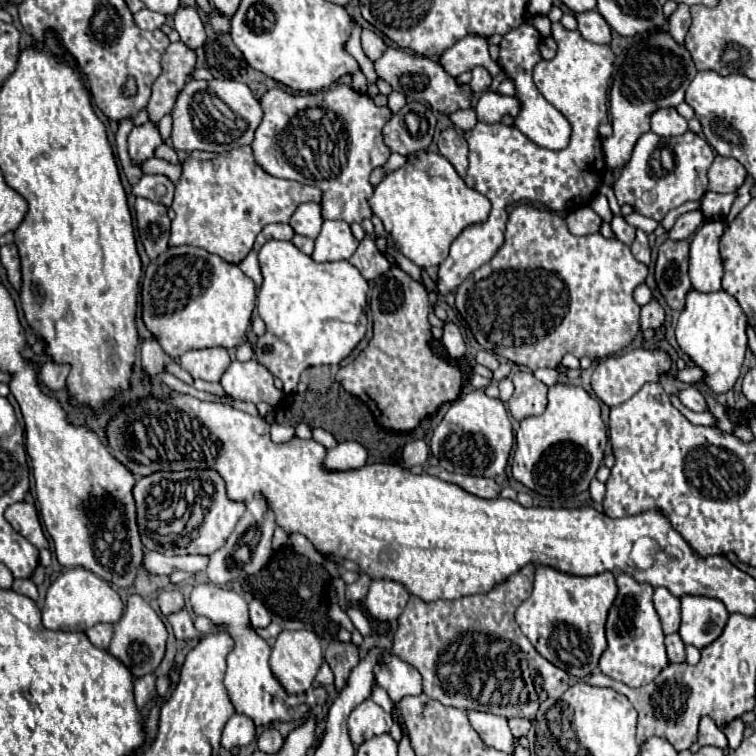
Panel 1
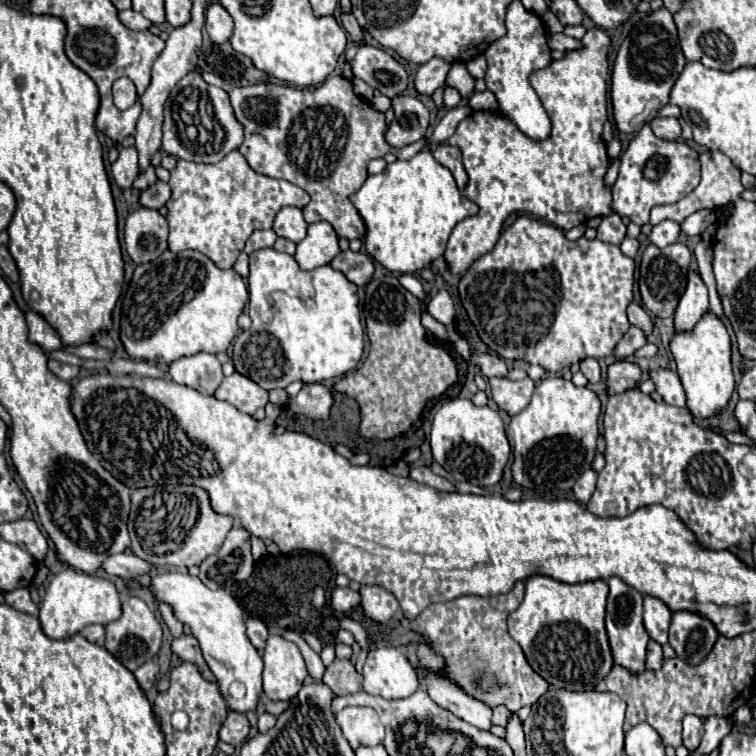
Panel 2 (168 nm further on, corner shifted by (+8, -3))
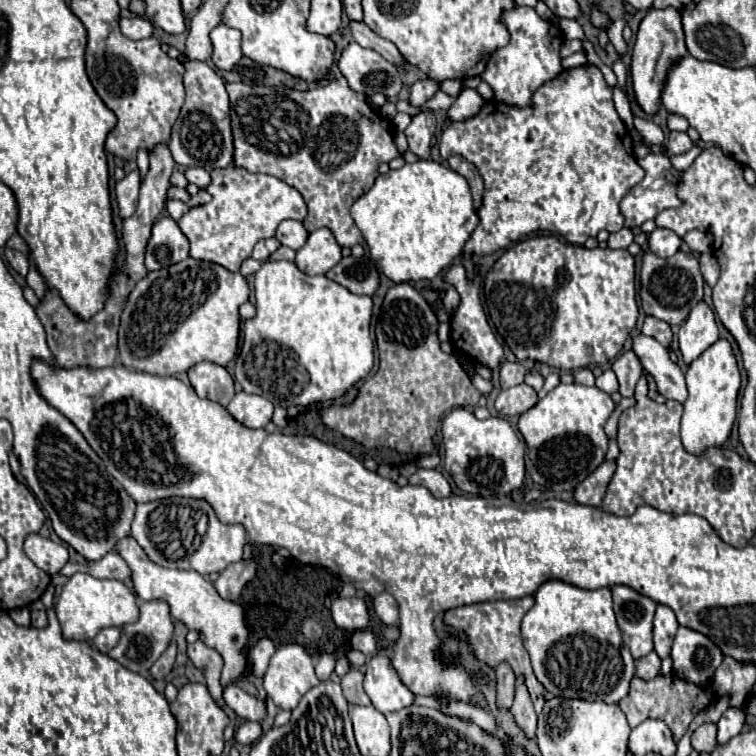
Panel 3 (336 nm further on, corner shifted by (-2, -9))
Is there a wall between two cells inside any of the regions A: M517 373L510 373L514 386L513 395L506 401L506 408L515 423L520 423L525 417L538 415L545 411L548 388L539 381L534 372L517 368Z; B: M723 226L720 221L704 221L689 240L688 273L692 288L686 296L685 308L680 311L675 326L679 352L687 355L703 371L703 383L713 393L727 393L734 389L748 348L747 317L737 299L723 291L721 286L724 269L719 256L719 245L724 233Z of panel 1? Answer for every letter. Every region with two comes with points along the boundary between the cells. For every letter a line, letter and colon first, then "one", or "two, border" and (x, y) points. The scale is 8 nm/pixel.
A: one
B: two, border (692, 288), (701, 292), (721, 290)

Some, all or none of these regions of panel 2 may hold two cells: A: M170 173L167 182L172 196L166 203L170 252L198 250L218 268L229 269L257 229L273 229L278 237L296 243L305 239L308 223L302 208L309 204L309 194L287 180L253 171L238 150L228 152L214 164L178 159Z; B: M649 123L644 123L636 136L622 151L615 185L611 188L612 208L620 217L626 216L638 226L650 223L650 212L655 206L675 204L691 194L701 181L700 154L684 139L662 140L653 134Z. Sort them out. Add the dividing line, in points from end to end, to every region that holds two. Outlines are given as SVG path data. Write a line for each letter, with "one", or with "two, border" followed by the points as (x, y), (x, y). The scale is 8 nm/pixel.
A: two, border (301, 208), (295, 206), (284, 207), (274, 217), (272, 228)
B: one

